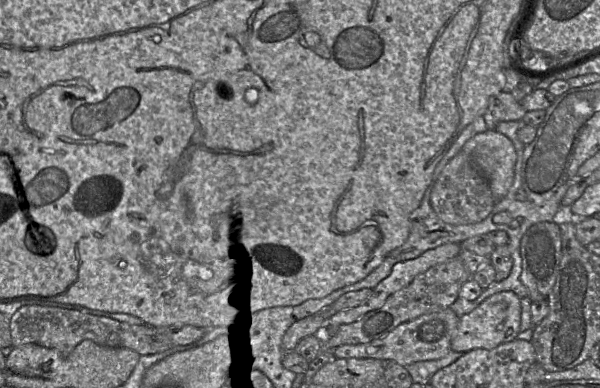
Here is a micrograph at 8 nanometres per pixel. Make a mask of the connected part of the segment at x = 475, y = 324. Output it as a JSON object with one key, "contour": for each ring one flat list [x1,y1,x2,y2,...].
{"contour":[[512,291,499,292,486,298,470,313,459,318,457,329,451,338,451,350,461,353,474,349,491,350,517,339,521,324,520,300]]}

